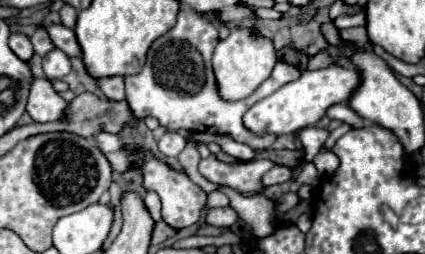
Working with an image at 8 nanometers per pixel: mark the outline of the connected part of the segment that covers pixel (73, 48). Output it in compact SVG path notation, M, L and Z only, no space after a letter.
M50 25L50 27L46 27L46 31L48 31L54 47L62 49L70 57L80 57L80 47L78 47L78 41L76 41L76 35L72 29L68 29L64 25Z

